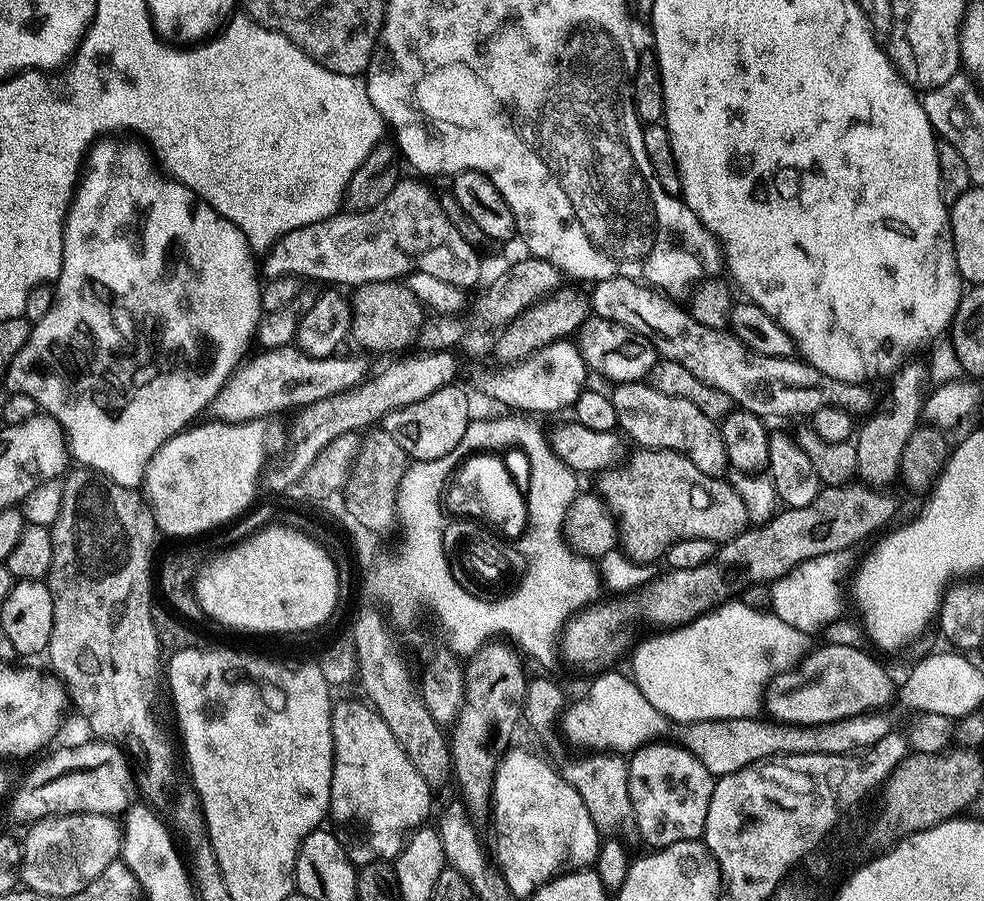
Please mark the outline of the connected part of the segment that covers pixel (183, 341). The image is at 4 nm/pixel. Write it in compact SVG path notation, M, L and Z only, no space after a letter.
M104 138L91 149L86 167L79 177L76 194L72 197L72 207L68 209L68 218L64 222L64 258L60 277L54 282L56 297L45 310L44 317L32 324L32 333L30 338L26 338L26 346L18 350L14 362L10 362L7 372L2 376L9 393L30 394L41 413L53 416L59 422L68 440L71 459L75 463L77 460L81 469L133 490L143 485L144 467L154 453L170 438L189 427L199 417L196 415L207 404L209 407L215 401L224 383L241 366L249 355L248 346L254 342L262 315L262 280L258 275L258 260L242 230L238 230L234 222L216 213L192 188L166 178L163 171L154 167L153 157L143 147L140 148L132 144L115 144L112 138Z

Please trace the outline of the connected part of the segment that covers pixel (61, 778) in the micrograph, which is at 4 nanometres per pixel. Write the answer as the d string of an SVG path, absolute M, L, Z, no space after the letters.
M91 742L60 748L44 760L44 765L24 784L16 796L12 812L23 822L71 812L89 812L119 817L134 800L134 772L129 759L115 744Z

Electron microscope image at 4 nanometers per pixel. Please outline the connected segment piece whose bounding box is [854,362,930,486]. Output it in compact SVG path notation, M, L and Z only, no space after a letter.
M905 362L901 364L891 377L892 389L888 392L888 401L885 402L884 409L881 412L873 411L863 421L865 424L859 425L854 436L858 454L856 476L863 483L873 486L888 486L892 479L896 480L899 477L902 450L906 450L906 442L910 442L910 434L914 434L914 430L921 423L922 413L925 411L926 389L924 390L924 383L927 385L929 380L930 375L923 363Z

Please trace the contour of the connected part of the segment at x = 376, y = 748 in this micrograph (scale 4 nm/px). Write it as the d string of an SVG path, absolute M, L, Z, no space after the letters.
M337 699L332 705L334 766L328 807L336 836L357 866L395 861L404 841L431 814L433 792L424 776L414 770L398 738L390 734L390 726L371 704L360 700Z

